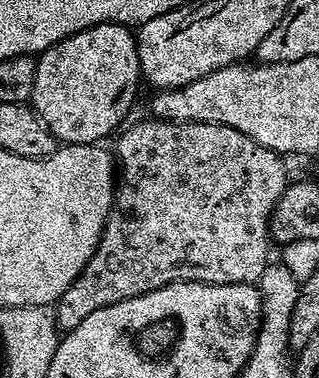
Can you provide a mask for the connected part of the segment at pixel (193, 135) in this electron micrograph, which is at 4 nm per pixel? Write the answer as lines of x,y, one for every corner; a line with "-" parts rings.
146,117
140,123
135,123
132,127
124,126
118,132
119,140
113,146
113,154
117,160
117,186
115,188
115,200
111,206
109,217
105,221
105,229
101,233
101,241
89,257
85,269
65,289
65,293
54,304
55,316
60,332
66,333
77,329
89,313
94,313
97,309
105,309
105,305
117,305
117,301
129,301
129,297
141,297
141,293
149,293
153,289
161,289
170,283
184,283
193,281
194,283
250,283
258,284
261,273
269,262
273,240
271,237
271,214
281,201
281,193
285,193
289,182
287,167
284,156
277,154
273,149
265,149
265,145
257,145
253,137
233,129
229,125
217,125
216,123
175,123
171,119
157,119

